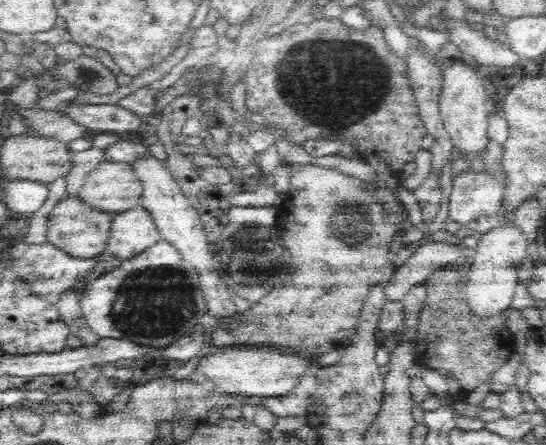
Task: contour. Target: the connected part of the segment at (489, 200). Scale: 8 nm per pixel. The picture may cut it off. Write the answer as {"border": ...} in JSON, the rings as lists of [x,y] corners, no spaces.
{"border":[[[501,165],[498,166],[494,176],[485,174],[483,170],[481,173],[469,170],[465,177],[452,181],[448,216],[456,220],[456,223],[466,226],[480,216],[504,216],[501,207],[503,172]]]}

